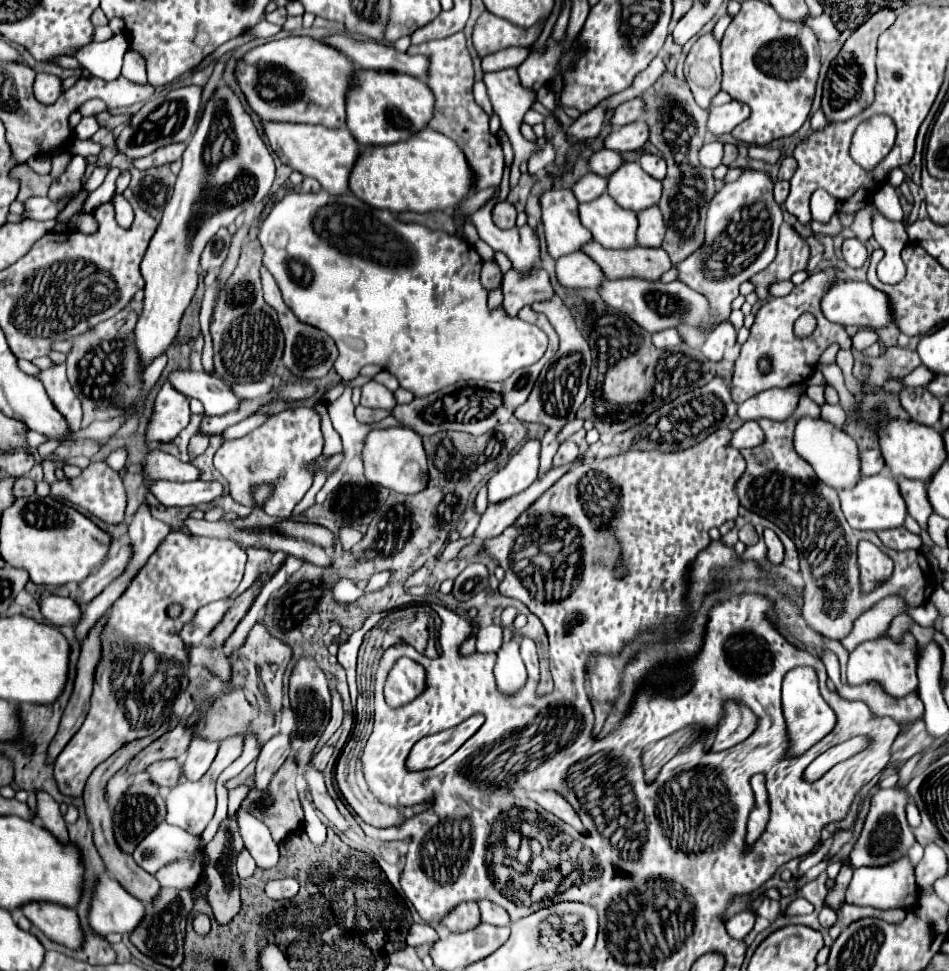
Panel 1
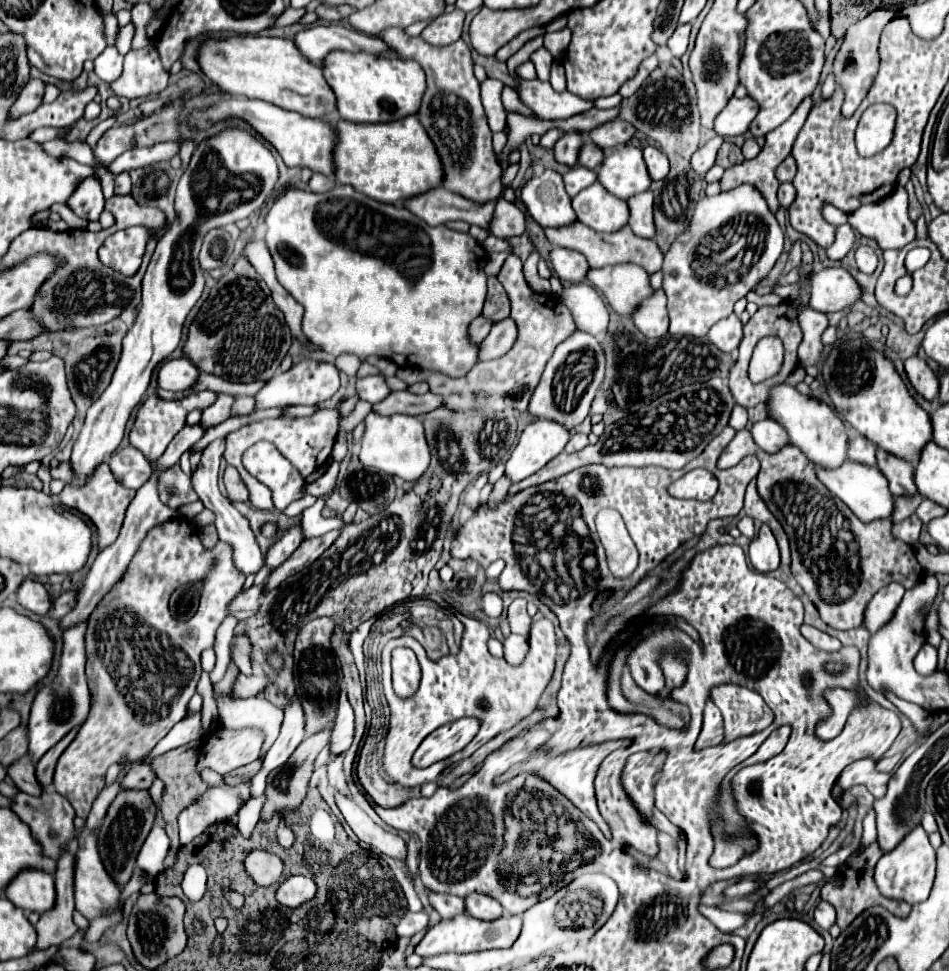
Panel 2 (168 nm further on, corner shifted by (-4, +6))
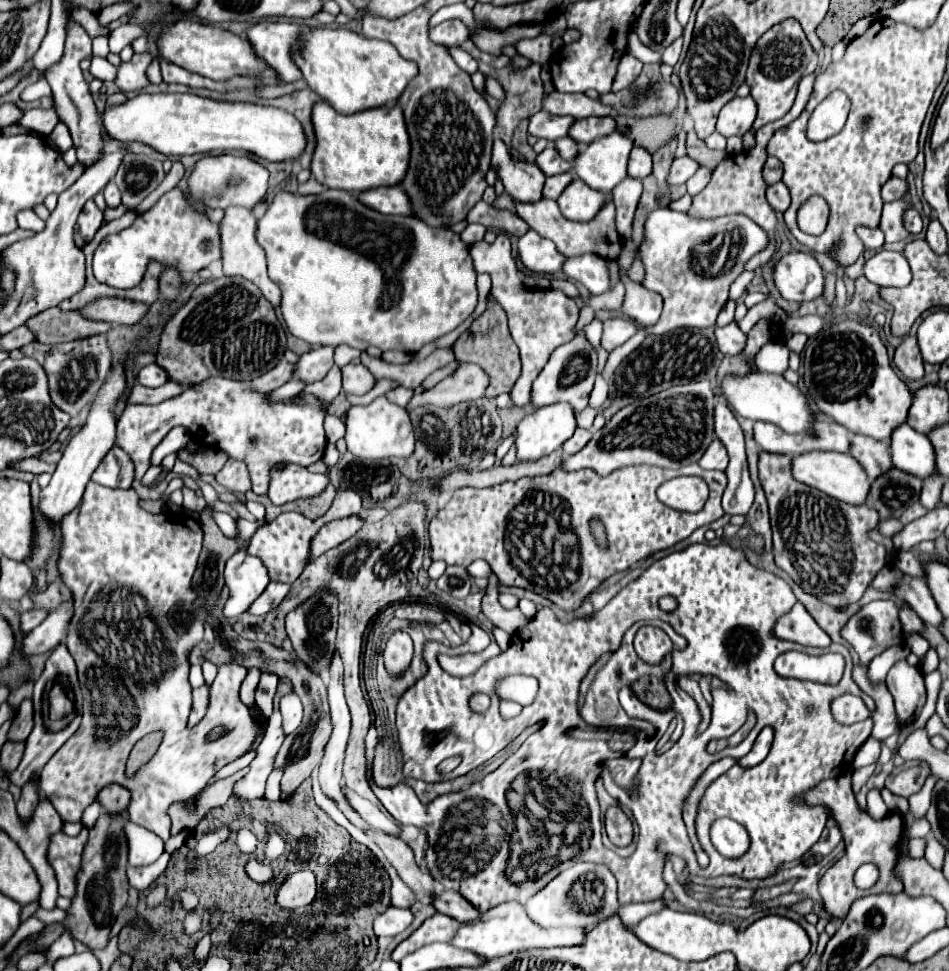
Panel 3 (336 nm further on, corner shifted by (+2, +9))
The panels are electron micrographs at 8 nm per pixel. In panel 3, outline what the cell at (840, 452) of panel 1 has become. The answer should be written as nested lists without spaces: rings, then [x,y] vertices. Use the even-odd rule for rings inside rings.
[[[750,371],[746,375],[728,373],[728,375],[724,375],[718,389],[720,389],[720,395],[726,399],[726,403],[744,419],[774,423],[788,433],[800,433],[800,431],[812,429],[814,413],[812,413],[806,397],[800,393],[800,389],[796,385],[788,383],[782,375],[760,373],[760,371]]]

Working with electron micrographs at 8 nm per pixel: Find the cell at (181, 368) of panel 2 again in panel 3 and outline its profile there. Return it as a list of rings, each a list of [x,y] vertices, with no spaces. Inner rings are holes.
[[[156,363],[146,365],[138,371],[138,383],[142,383],[144,387],[160,387],[168,381],[168,377],[164,375],[164,369],[156,367]]]

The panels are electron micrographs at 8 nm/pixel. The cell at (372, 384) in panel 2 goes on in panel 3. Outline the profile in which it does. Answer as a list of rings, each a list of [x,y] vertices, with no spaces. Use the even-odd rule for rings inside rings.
[[[360,363],[360,365],[346,365],[342,367],[342,389],[350,395],[364,395],[374,387],[374,375]]]

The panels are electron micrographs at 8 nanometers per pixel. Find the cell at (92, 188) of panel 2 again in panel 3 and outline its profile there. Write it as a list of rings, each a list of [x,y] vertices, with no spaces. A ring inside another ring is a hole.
[[[88,201],[78,217],[76,231],[74,231],[74,243],[76,247],[84,247],[84,243],[90,243],[100,229],[104,221],[104,213],[94,205],[94,201]]]

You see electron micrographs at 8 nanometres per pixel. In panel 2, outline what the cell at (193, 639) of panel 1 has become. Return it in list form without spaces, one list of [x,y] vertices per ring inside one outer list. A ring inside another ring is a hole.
[[[256,578],[248,590],[242,590],[228,606],[228,616],[236,616],[238,620],[248,618],[260,606],[262,598],[262,578]]]

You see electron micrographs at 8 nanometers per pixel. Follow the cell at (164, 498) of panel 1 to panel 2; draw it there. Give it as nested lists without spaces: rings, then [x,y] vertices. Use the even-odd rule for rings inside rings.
[[[134,446],[120,448],[110,458],[110,468],[116,480],[122,482],[122,486],[132,488],[132,490],[138,490],[140,486],[144,486],[152,474],[150,462],[140,450],[134,450]]]

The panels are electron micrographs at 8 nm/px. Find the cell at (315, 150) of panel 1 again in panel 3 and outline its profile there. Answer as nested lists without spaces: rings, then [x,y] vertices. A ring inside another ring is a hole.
[[[142,93],[142,95],[130,97],[126,103],[120,103],[120,105],[106,105],[104,111],[100,113],[100,119],[108,137],[120,143],[134,143],[134,141],[144,143],[166,157],[244,151],[268,161],[286,161],[286,159],[298,157],[306,147],[302,125],[288,111],[282,111],[276,107],[262,107],[254,103],[212,101],[212,99],[204,99],[188,93]]]

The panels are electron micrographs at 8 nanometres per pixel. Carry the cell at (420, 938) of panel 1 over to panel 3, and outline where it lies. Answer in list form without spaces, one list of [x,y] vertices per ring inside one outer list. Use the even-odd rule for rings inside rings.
[[[388,907],[384,913],[380,913],[374,919],[374,933],[376,937],[394,937],[402,933],[412,923],[412,911],[410,909],[398,909]]]

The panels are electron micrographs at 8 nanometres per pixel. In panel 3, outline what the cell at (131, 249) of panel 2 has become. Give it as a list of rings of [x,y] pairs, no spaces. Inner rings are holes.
[[[172,189],[168,193],[164,193],[150,211],[142,213],[140,217],[136,217],[136,221],[114,235],[108,235],[96,249],[94,253],[94,275],[100,283],[106,283],[110,287],[118,287],[118,289],[130,289],[136,287],[140,283],[140,279],[144,277],[144,271],[148,267],[150,261],[158,261],[164,267],[176,267],[182,273],[198,273],[200,269],[208,267],[212,261],[220,259],[220,235],[218,235],[218,225],[212,223],[202,211],[200,207],[192,205],[190,199],[186,197],[184,191],[180,189]]]

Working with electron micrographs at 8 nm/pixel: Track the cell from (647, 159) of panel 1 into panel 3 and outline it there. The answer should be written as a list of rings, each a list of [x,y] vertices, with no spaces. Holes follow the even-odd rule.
[[[634,147],[628,159],[628,175],[634,179],[644,179],[650,173],[652,173],[652,155],[640,147]]]

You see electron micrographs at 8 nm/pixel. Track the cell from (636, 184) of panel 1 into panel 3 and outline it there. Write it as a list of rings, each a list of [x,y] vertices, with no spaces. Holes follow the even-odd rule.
[[[614,131],[608,137],[592,141],[580,149],[572,167],[576,175],[600,193],[610,193],[622,179],[626,179],[626,163],[632,149],[632,141]]]

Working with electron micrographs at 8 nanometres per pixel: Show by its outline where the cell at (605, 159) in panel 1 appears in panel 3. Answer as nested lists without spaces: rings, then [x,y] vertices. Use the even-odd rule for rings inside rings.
[[[564,137],[564,139],[556,139],[554,141],[554,149],[560,153],[562,159],[566,161],[572,161],[576,155],[578,155],[578,145],[576,141],[572,141],[570,137]]]

